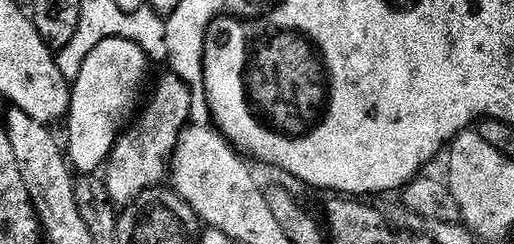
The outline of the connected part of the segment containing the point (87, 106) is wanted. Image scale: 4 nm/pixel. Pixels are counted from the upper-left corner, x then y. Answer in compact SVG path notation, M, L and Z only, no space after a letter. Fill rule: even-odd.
M121 37L103 40L86 55L86 63L82 63L82 71L78 71L78 79L71 86L71 112L66 117L66 156L77 174L99 174L107 164L118 137L139 108L141 85L148 68L150 62L142 49Z

